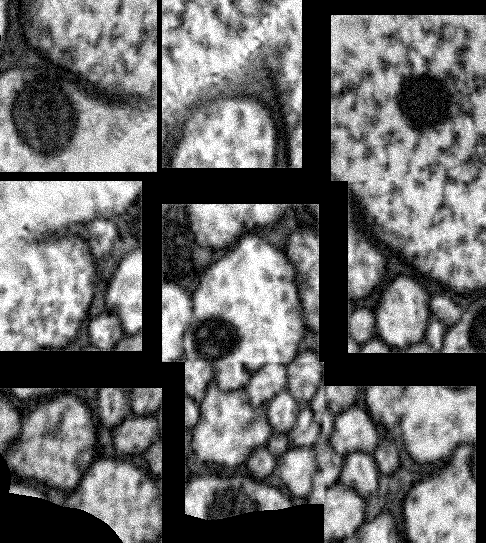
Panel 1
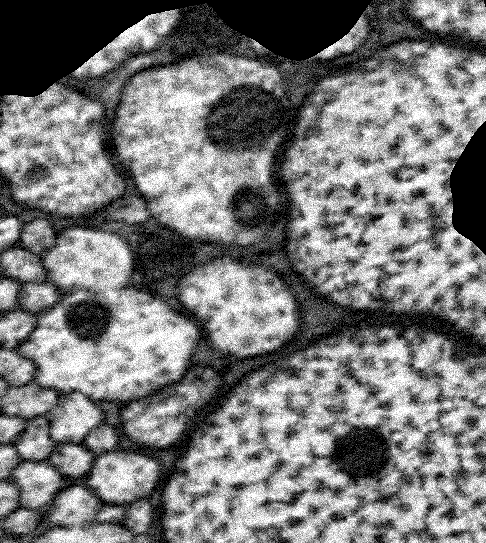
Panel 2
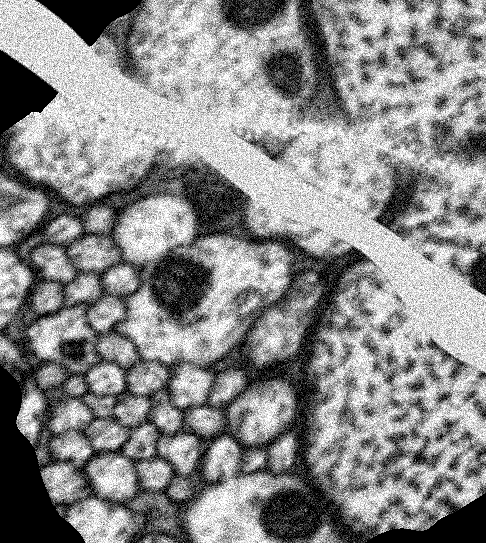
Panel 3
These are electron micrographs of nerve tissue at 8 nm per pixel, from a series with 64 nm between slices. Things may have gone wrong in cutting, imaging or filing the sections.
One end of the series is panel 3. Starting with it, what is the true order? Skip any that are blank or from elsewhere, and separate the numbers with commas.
3, 1, 2

